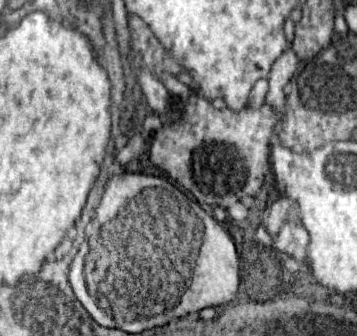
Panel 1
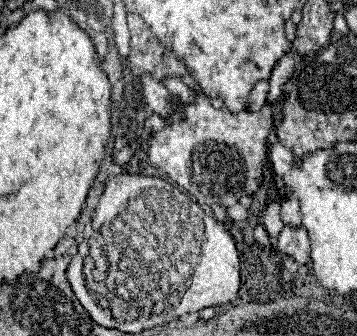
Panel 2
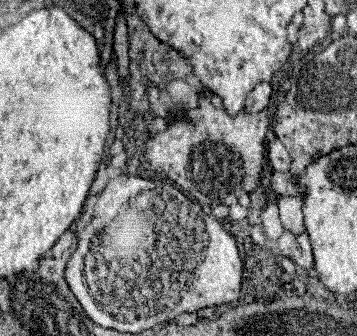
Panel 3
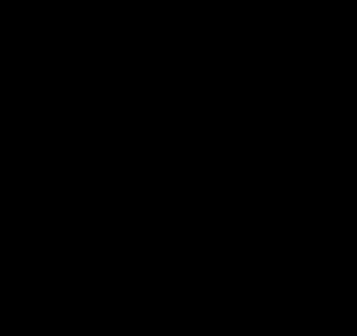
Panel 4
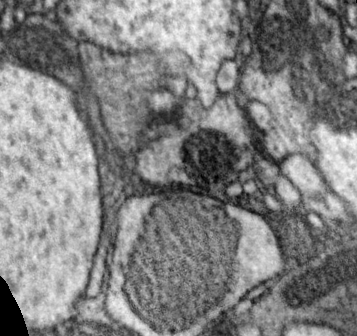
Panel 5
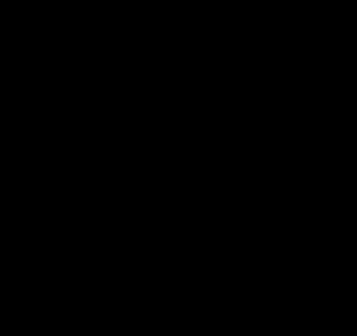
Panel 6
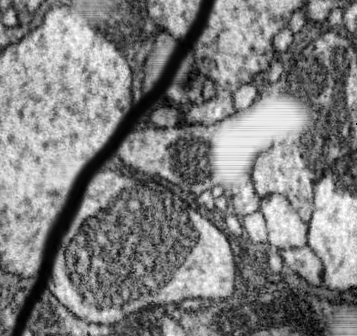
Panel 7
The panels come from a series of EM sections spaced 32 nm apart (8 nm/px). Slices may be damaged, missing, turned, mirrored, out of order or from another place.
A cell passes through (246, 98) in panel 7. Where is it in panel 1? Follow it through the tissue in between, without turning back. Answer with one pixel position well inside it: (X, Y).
(258, 94)

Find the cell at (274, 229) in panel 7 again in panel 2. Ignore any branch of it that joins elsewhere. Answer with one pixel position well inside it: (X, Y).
(292, 216)

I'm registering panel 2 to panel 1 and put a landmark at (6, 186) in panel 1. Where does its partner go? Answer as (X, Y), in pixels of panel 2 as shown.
(6, 186)

